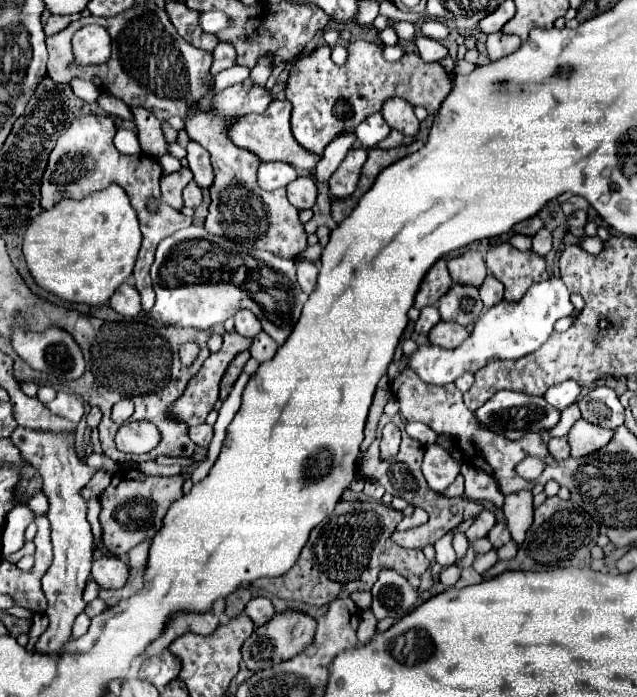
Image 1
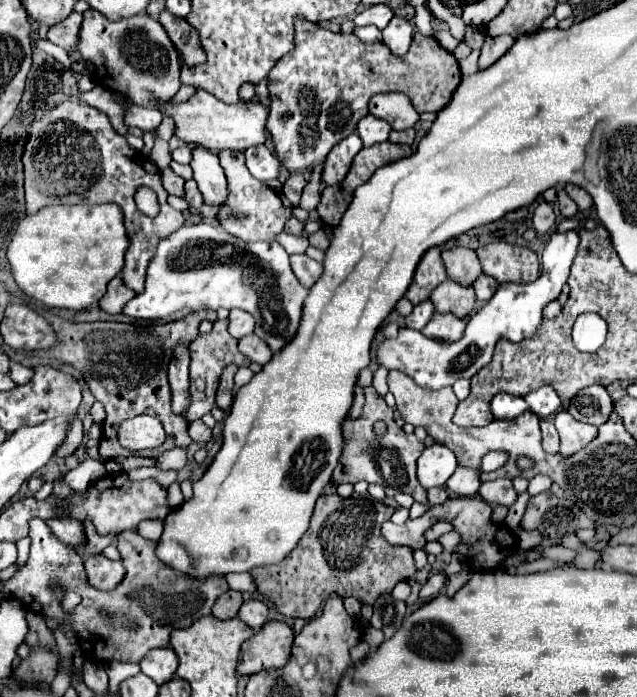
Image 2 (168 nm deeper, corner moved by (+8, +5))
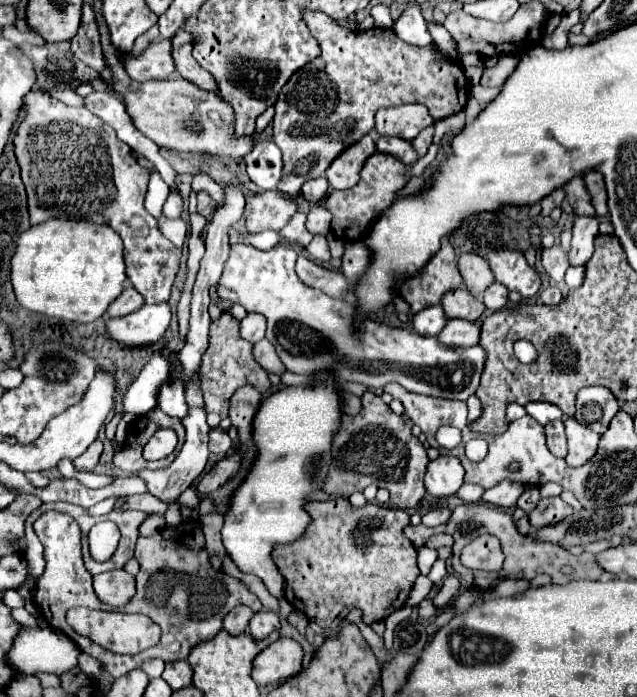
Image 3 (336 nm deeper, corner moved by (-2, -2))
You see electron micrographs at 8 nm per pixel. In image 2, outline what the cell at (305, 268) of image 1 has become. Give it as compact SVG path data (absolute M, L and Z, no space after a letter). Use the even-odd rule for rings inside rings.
M306 254L290 256L290 266L292 266L292 272L296 274L296 278L300 280L300 284L306 288L310 288L322 274L322 264L308 258Z

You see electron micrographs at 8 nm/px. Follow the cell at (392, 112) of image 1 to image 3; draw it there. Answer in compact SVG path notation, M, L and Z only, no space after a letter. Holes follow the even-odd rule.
M400 105L392 109L380 109L376 113L376 133L386 137L412 141L430 125L434 125L434 119L424 105Z

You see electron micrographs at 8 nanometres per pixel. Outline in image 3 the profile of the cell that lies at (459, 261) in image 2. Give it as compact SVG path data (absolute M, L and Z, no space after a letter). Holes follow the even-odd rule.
M464 253L458 259L458 269L460 275L464 279L466 289L474 295L474 297L482 297L482 293L486 291L486 287L494 281L494 275L488 267L488 261L476 253Z

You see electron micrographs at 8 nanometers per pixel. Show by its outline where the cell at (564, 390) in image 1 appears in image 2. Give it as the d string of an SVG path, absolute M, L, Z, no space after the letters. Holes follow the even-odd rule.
M542 386L542 388L526 394L524 400L528 402L530 410L534 414L538 414L540 418L554 416L562 408L562 400L560 400L558 392L552 386Z

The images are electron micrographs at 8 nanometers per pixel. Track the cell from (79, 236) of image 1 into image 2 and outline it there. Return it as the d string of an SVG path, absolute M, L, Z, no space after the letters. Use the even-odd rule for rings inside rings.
M76 204L76 206L44 206L36 214L26 216L18 224L16 234L8 246L8 260L12 274L22 292L42 302L48 308L84 310L96 304L106 294L106 284L124 268L124 256L130 248L122 210L116 204Z

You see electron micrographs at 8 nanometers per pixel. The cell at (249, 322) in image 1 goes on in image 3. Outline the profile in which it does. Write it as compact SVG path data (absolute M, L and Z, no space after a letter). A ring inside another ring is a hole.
M248 313L248 315L240 321L240 335L242 335L242 339L246 339L246 341L258 343L260 339L264 339L264 333L266 333L266 319L264 319L264 315Z

